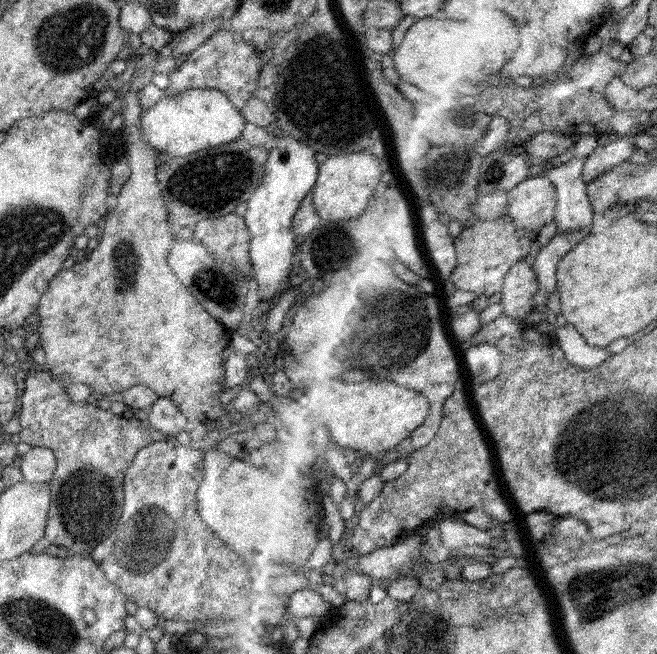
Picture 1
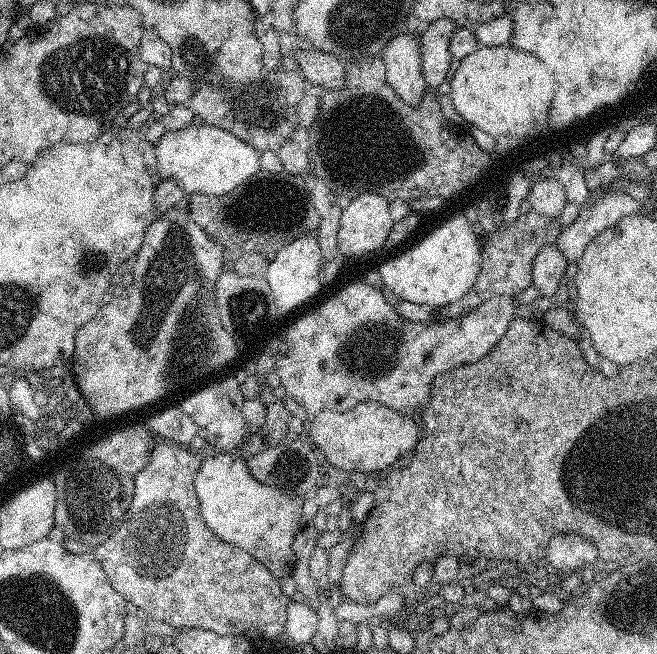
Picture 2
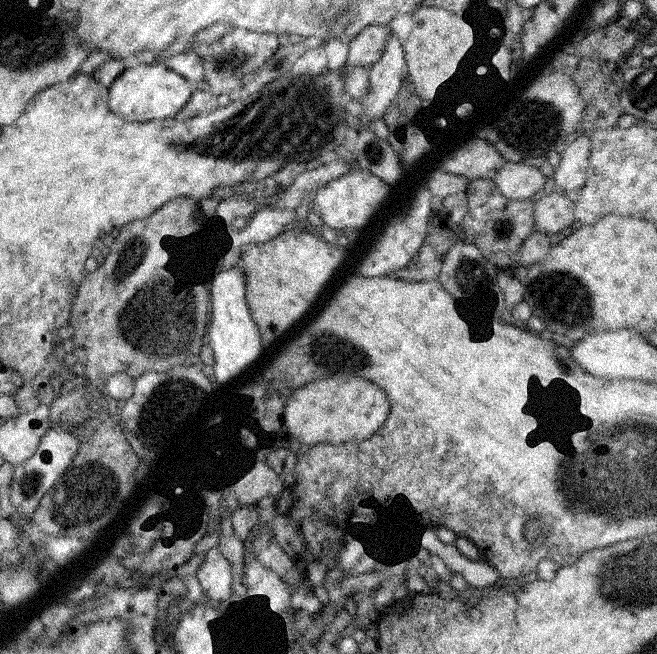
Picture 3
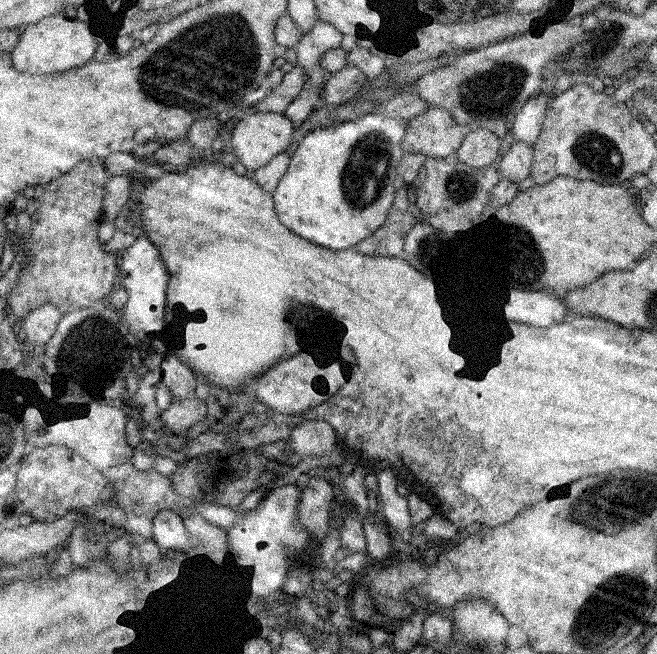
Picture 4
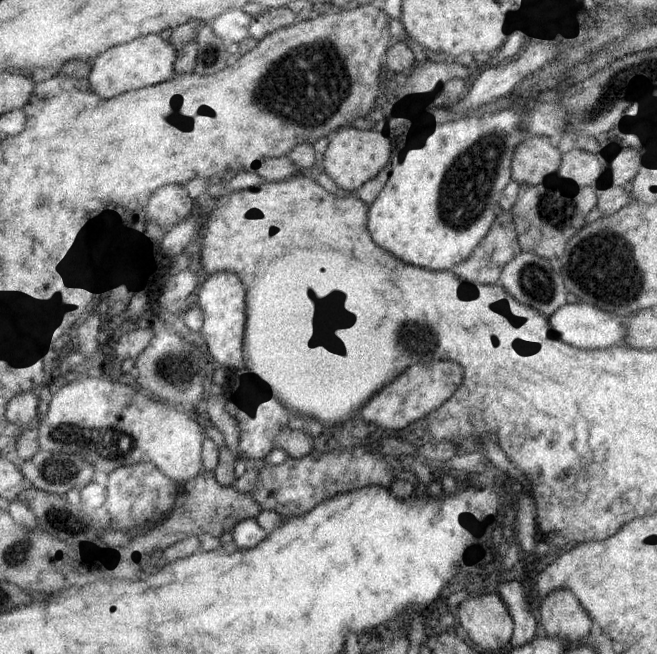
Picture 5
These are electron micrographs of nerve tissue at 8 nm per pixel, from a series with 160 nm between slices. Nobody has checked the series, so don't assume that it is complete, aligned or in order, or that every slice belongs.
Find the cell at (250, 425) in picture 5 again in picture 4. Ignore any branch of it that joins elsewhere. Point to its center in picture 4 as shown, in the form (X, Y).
(176, 375)

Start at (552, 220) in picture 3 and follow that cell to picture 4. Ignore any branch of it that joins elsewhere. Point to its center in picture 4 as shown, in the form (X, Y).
(517, 164)

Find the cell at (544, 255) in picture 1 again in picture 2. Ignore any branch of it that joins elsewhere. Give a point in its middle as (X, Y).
(604, 212)

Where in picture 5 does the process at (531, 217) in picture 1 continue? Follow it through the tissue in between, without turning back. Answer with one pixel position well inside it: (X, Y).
(580, 168)

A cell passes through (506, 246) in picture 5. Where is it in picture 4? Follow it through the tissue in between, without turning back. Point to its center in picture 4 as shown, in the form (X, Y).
(389, 240)

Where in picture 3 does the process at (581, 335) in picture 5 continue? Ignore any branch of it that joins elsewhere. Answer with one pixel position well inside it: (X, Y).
(616, 355)

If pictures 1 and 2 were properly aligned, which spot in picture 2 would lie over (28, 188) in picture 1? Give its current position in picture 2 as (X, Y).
(50, 221)

